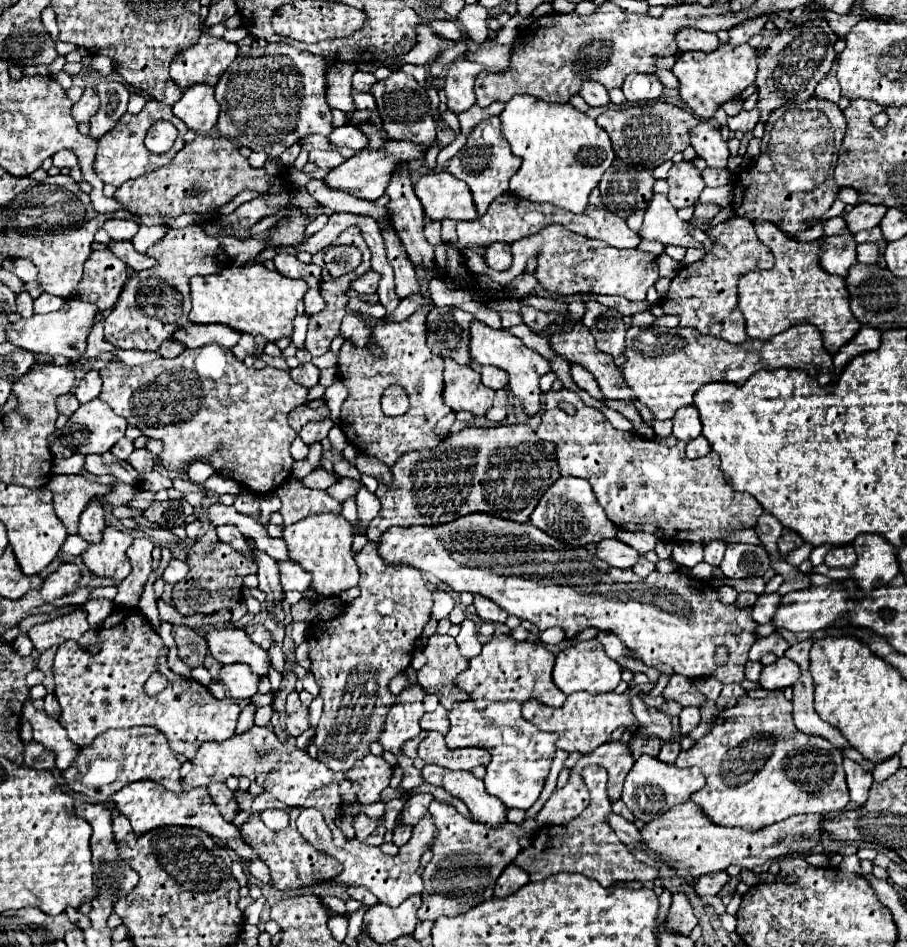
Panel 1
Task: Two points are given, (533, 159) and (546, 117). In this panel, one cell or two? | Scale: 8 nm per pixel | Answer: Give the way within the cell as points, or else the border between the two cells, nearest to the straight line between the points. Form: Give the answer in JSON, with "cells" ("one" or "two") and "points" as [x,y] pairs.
{"cells":"one","points":[[536,136]]}

